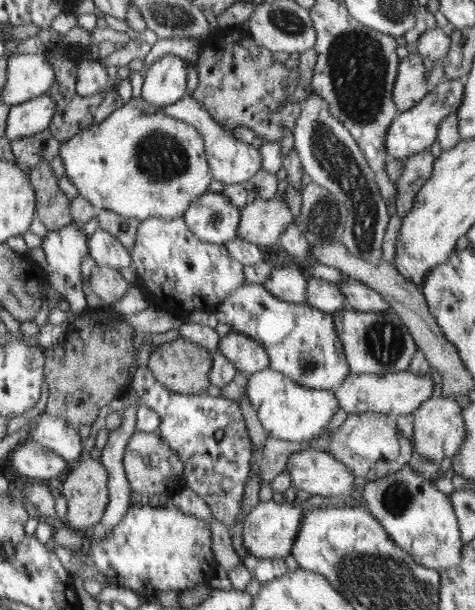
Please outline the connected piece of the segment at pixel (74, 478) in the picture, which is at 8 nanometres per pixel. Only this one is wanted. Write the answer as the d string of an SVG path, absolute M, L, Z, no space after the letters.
M97 422L91 425L91 433L87 440L83 441L83 453L77 461L71 465L63 478L58 482L61 493L65 496L68 510L65 524L83 533L87 533L99 523L107 507L108 498L108 473L101 461L91 457L90 452L95 446L100 427Z

